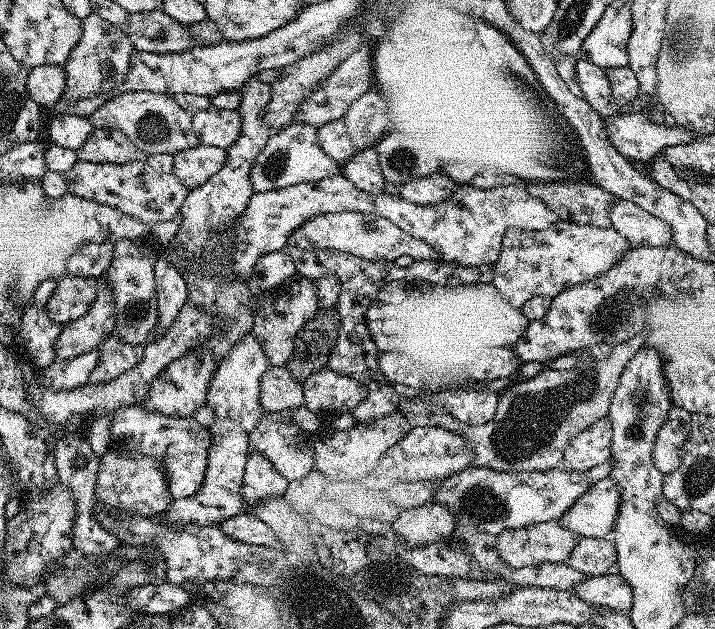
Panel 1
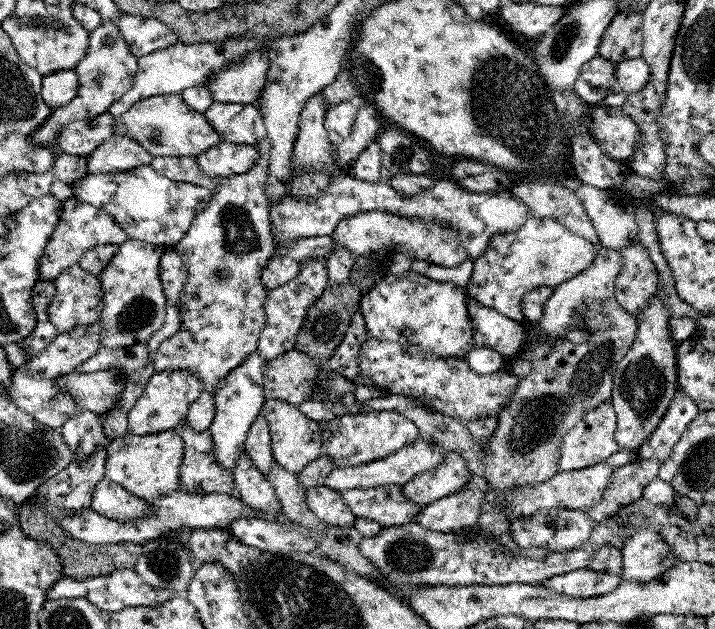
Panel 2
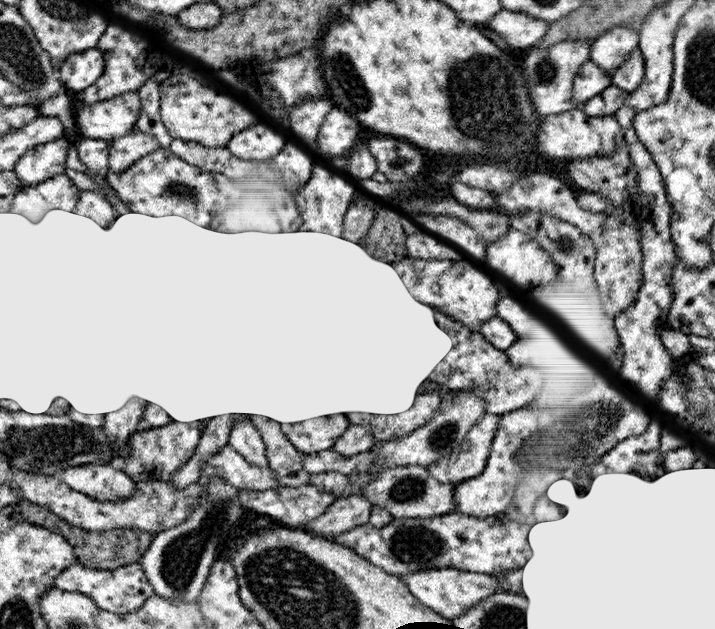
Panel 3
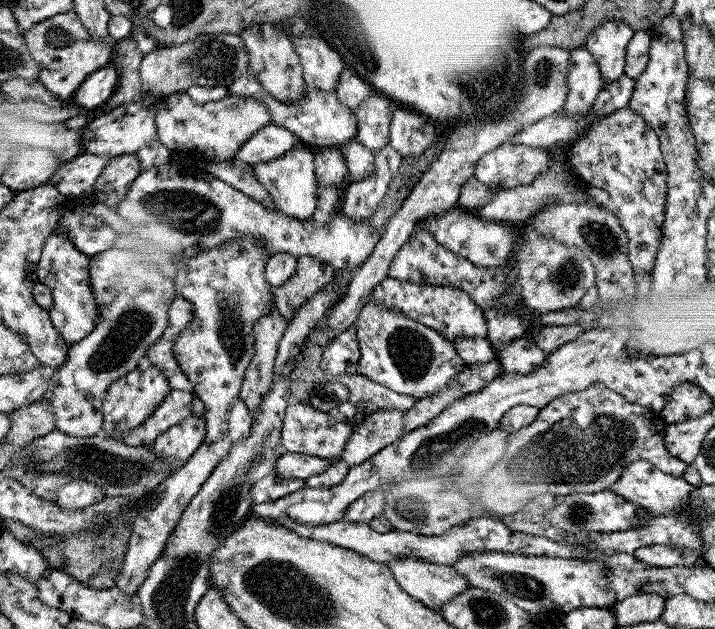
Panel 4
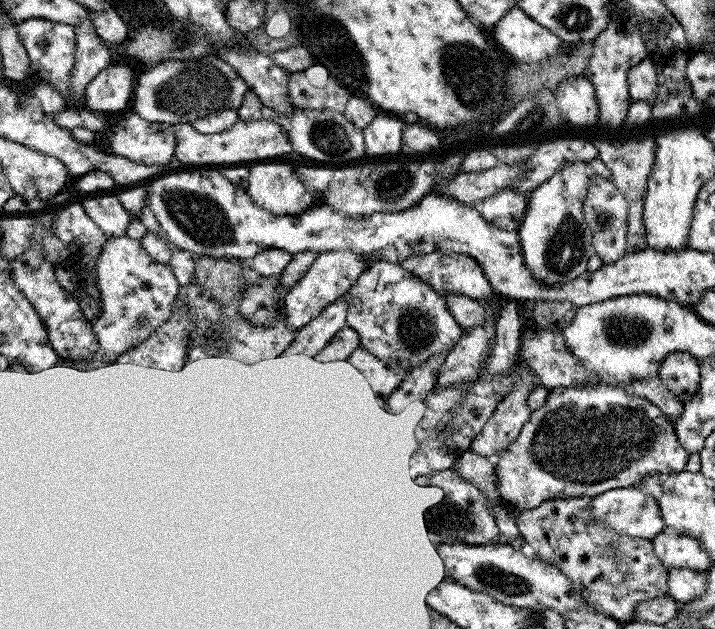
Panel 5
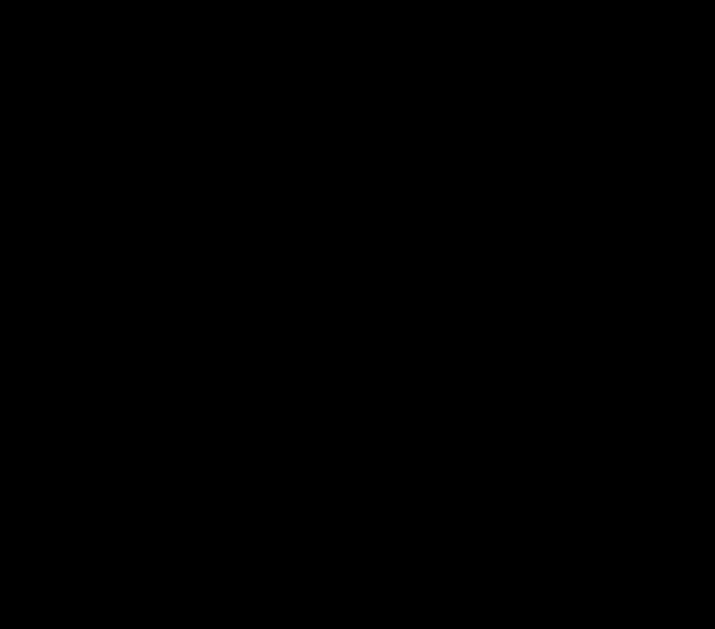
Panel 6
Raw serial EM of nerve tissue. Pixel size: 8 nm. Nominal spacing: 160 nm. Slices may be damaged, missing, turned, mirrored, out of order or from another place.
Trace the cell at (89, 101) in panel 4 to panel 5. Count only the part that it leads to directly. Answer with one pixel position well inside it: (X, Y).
(112, 90)

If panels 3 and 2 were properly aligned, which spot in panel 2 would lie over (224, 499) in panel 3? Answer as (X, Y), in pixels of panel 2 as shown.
(219, 506)

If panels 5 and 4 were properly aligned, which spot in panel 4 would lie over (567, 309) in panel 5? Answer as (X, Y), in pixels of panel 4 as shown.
(571, 331)

